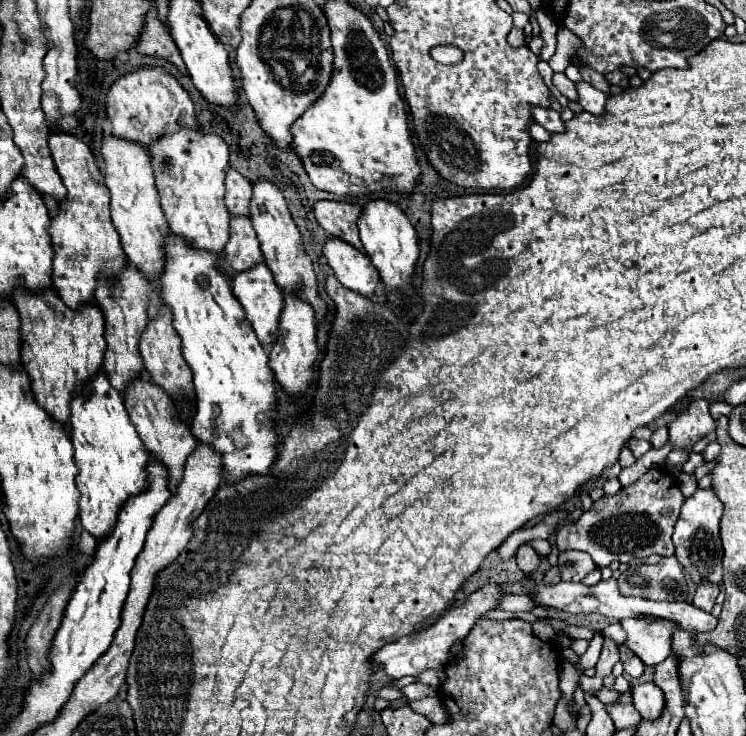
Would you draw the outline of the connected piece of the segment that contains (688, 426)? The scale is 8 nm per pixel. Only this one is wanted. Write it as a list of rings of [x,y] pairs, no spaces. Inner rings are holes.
[[[697,399],[669,425],[669,441],[673,447],[685,449],[713,431],[715,421],[709,415],[709,403],[707,399]]]

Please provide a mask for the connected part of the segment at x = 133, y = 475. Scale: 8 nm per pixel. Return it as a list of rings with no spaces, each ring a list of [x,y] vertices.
[[[99,373],[91,379],[91,387],[83,395],[71,401],[71,443],[75,449],[75,465],[79,467],[77,487],[81,491],[79,519],[85,531],[97,541],[109,535],[109,527],[117,521],[117,511],[129,495],[145,491],[145,463],[149,463],[149,451],[139,439],[123,397],[113,391],[109,379]]]

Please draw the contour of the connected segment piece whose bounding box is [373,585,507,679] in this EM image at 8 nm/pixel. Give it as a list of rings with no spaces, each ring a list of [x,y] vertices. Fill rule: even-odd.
[[[485,585],[483,589],[471,593],[465,603],[461,607],[451,607],[441,619],[437,619],[433,625],[429,627],[423,627],[419,631],[415,631],[413,635],[409,637],[401,637],[393,643],[387,643],[383,645],[375,657],[373,657],[373,663],[377,663],[379,667],[383,667],[383,671],[393,677],[393,679],[401,679],[405,675],[419,675],[423,673],[425,669],[437,669],[437,667],[443,667],[447,665],[447,653],[449,649],[453,647],[453,643],[457,641],[463,641],[469,631],[475,627],[475,623],[479,619],[483,619],[489,611],[497,609],[499,603],[503,601],[503,597],[507,595],[507,591],[503,591],[501,585]]]

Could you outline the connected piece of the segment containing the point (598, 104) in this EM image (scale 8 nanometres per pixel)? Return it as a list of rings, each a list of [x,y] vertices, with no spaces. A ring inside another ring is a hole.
[[[581,81],[577,83],[577,93],[579,93],[579,105],[591,113],[591,115],[603,115],[605,113],[605,101],[607,101],[607,95],[597,91],[595,87],[591,87],[589,83]]]

